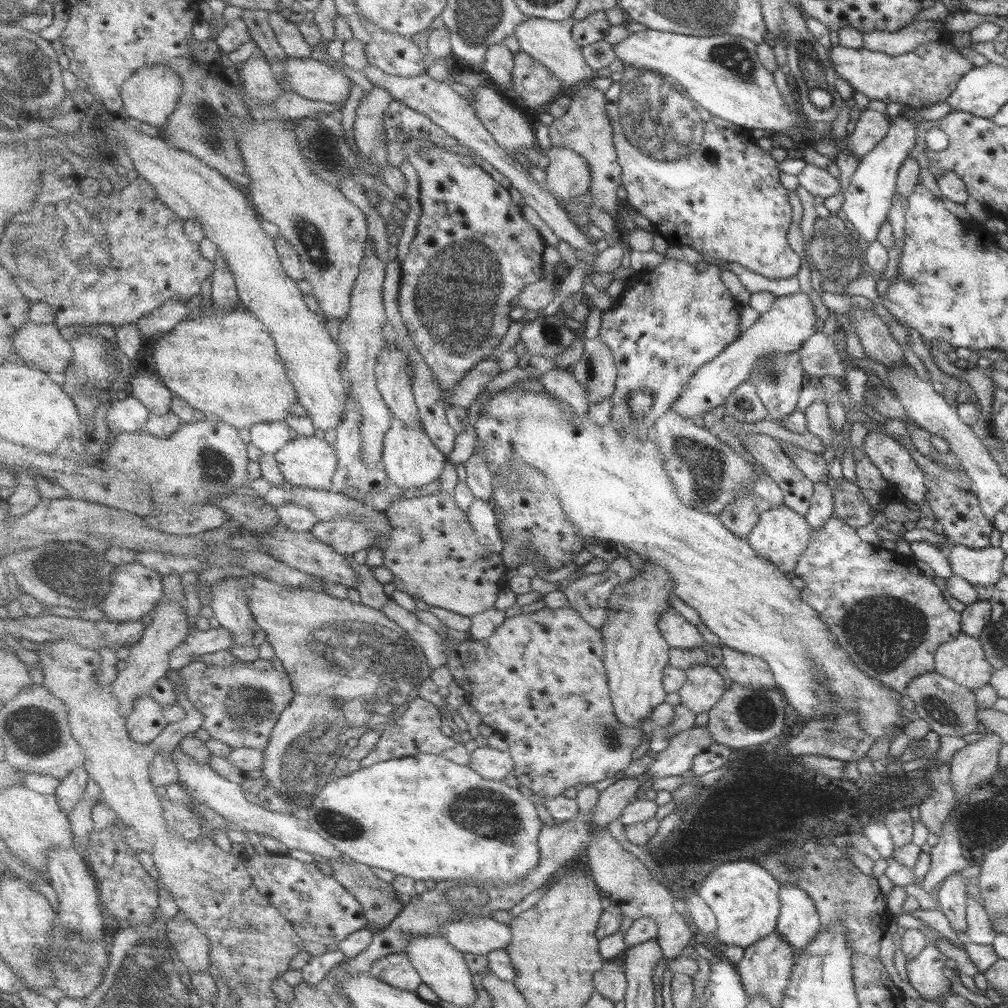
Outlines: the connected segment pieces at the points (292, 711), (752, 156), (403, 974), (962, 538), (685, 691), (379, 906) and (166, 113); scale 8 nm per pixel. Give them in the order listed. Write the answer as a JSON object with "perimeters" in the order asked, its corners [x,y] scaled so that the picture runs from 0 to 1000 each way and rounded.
{"perimeters":[[[[256,570],[236,574],[248,593],[248,605],[255,611],[260,625],[265,628],[266,637],[270,639],[274,651],[283,659],[295,687],[272,723],[268,740],[263,744],[263,761],[258,767],[284,790],[286,778],[282,776],[282,758],[284,748],[290,746],[288,740],[296,730],[312,724],[313,720],[321,720],[323,716],[335,718],[341,712],[348,718],[355,719],[369,710],[369,704],[386,712],[390,702],[401,696],[408,697],[419,688],[419,680],[429,672],[431,664],[425,659],[419,641],[380,605],[373,605],[359,598],[353,599],[346,594],[337,595],[317,585],[290,584]]],[[[623,65],[619,72],[620,76],[615,81],[610,81],[600,95],[603,113],[610,129],[610,144],[615,163],[618,165],[618,184],[623,189],[624,201],[634,211],[642,215],[651,225],[651,230],[657,231],[668,244],[677,245],[681,242],[695,252],[702,252],[702,254],[706,254],[710,258],[718,258],[718,260],[730,260],[730,262],[762,277],[790,275],[792,268],[794,268],[794,254],[786,249],[782,237],[780,237],[782,226],[786,220],[786,204],[782,200],[784,190],[776,185],[773,179],[775,171],[771,166],[771,160],[764,154],[764,150],[752,147],[748,143],[749,132],[744,128],[722,122],[720,119],[704,113],[691,100],[685,97],[685,93],[673,79],[665,80],[657,73],[641,69],[641,67],[625,67]]],[[[403,943],[395,946],[386,946],[379,952],[375,952],[372,954],[368,965],[373,970],[378,970],[389,978],[399,979],[411,984],[422,975],[418,964]]],[[[917,467],[918,499],[923,500],[929,513],[929,520],[933,522],[943,541],[954,540],[959,544],[974,545],[982,541],[982,532],[986,528],[986,519],[982,519],[974,506],[971,505],[971,496],[968,491],[951,485],[945,479],[933,475],[933,473],[921,471]]],[[[688,661],[682,666],[684,676],[674,687],[677,697],[681,697],[690,708],[707,702],[719,688],[718,673],[706,661]]],[[[327,853],[331,869],[344,879],[362,899],[367,916],[379,921],[388,918],[402,899],[398,896],[392,880],[371,867],[369,859],[351,853]]],[[[167,64],[143,66],[135,76],[125,81],[121,86],[121,93],[124,99],[124,115],[159,127],[169,122],[168,118],[178,109],[178,101],[183,93],[183,78],[175,70],[167,68]]]]}

